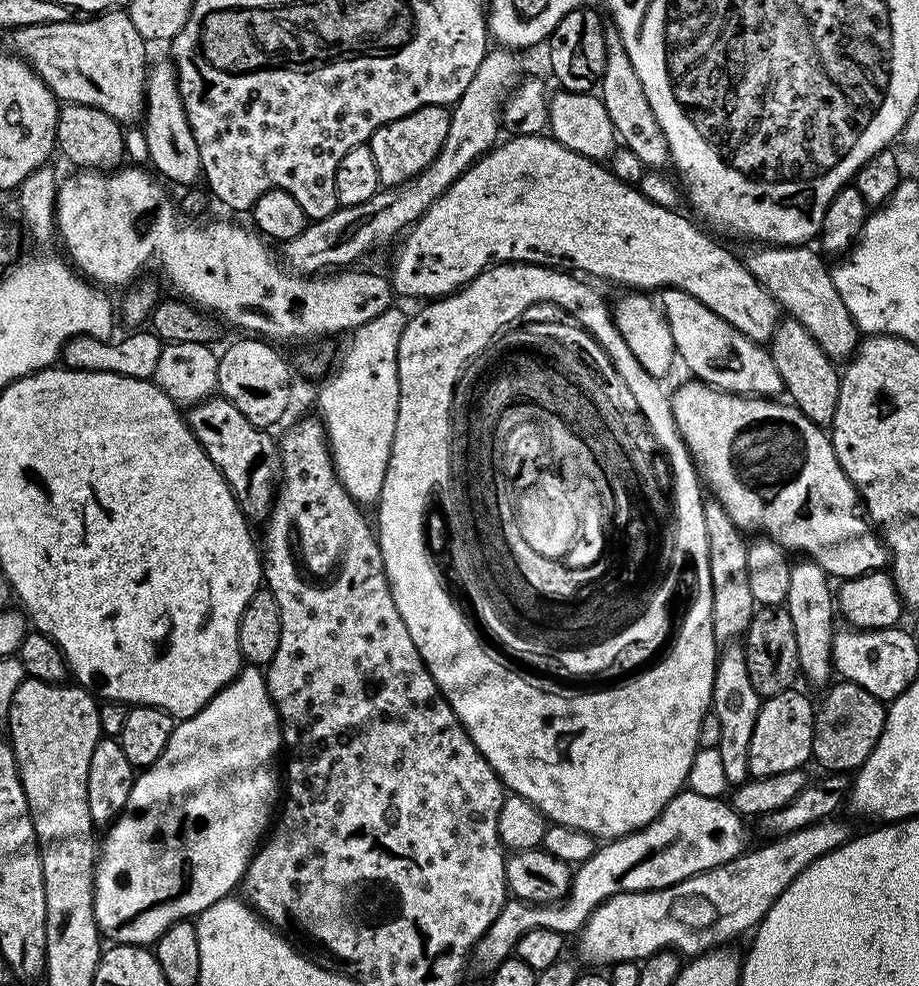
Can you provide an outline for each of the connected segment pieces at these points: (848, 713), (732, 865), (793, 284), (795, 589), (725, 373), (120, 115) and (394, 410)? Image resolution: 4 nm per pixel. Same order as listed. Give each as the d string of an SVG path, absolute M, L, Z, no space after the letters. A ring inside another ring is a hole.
M836 682L828 690L824 701L821 704L819 701L816 720L812 723L812 760L820 763L829 773L852 774L864 765L866 758L870 758L882 734L886 708L878 697L862 690L862 686L857 684Z
M841 818L819 820L796 832L786 832L772 838L769 844L761 848L745 850L735 856L730 862L720 864L717 868L706 870L697 876L686 878L669 888L652 888L649 892L619 892L602 902L592 911L590 918L581 926L576 940L576 952L588 964L604 964L611 966L618 962L634 960L644 961L664 949L672 949L676 953L688 958L695 958L702 952L719 949L727 940L740 936L743 932L751 933L762 917L774 906L774 902L820 856L834 849L842 847L847 840L851 840L854 829Z
M752 246L748 256L743 257L744 265L754 278L776 299L777 305L789 317L797 320L809 331L818 346L833 362L844 362L857 351L862 333L856 327L846 302L834 286L832 268L824 265L825 257L812 246Z
M807 558L797 560L800 561L795 561L790 570L790 587L784 604L790 614L790 623L794 626L794 643L798 645L800 676L808 679L812 684L827 685L834 676L832 635L838 630L834 584L828 572L822 570L822 566L818 566L813 560Z
M681 288L659 289L658 307L670 326L670 338L675 355L689 368L691 375L718 388L721 392L732 392L736 396L763 396L776 398L785 391L782 375L774 364L769 349L759 340L746 338L742 330L730 326L710 306L698 302L694 294L686 294Z
M109 10L107 12L89 15L87 18L76 19L80 20L63 20L63 18L57 18L46 24L26 24L23 28L11 29L11 51L19 56L20 59L25 60L25 62L40 75L44 85L56 95L57 101L63 102L64 104L81 104L82 106L97 108L106 114L110 114L110 118L119 120L121 125L135 125L144 114L144 84L148 81L148 69L150 64L150 59L148 60L149 45L142 38L142 34L138 34L138 30L134 30L134 22L130 22L127 11Z
M393 306L387 308L382 314L378 314L378 318L370 318L370 322L355 328L347 337L348 345L340 356L340 365L336 364L323 377L324 385L321 383L316 393L315 407L327 432L328 446L331 449L337 477L360 506L366 506L366 504L372 506L379 501L382 482L386 478L386 466L390 462L394 430L398 426L398 402L400 401L398 342L406 330L409 319L409 313L404 313L399 306Z

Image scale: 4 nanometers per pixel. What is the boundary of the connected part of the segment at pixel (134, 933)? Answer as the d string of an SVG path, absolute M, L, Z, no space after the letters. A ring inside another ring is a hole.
M256 666L241 667L235 680L202 711L177 723L162 758L137 775L123 812L102 836L94 890L94 918L101 937L109 936L112 944L155 945L169 926L199 916L243 881L258 841L274 820L278 796L276 800L272 771L279 752L281 755L280 715L268 696L265 673Z

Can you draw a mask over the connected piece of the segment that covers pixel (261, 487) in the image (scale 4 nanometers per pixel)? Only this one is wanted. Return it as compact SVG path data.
M212 394L205 400L193 403L186 412L188 428L198 438L198 442L208 452L210 462L232 487L240 509L249 521L267 521L272 509L277 487L281 480L280 449L277 441L268 437L269 433L262 428L255 428L225 396Z

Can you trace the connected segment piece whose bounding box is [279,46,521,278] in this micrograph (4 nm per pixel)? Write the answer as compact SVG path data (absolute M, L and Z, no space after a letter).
M503 46L493 47L484 55L482 66L478 66L478 74L474 74L470 86L466 86L466 94L462 94L462 98L458 98L458 102L451 109L452 117L450 130L446 130L446 142L442 142L442 150L430 162L430 166L422 169L407 184L381 187L380 191L366 198L366 202L358 206L340 206L334 214L309 222L302 234L279 245L279 255L283 263L291 271L305 278L331 268L340 270L345 266L355 265L352 263L363 252L378 247L380 243L392 239L396 234L398 236L415 224L421 214L470 165L475 164L497 143L496 135L501 135L502 132L502 97L509 91L513 81L521 75L516 56L515 51Z

